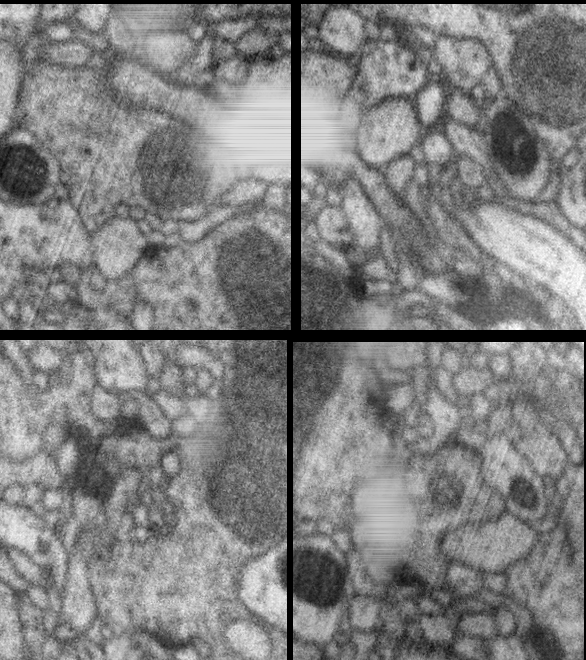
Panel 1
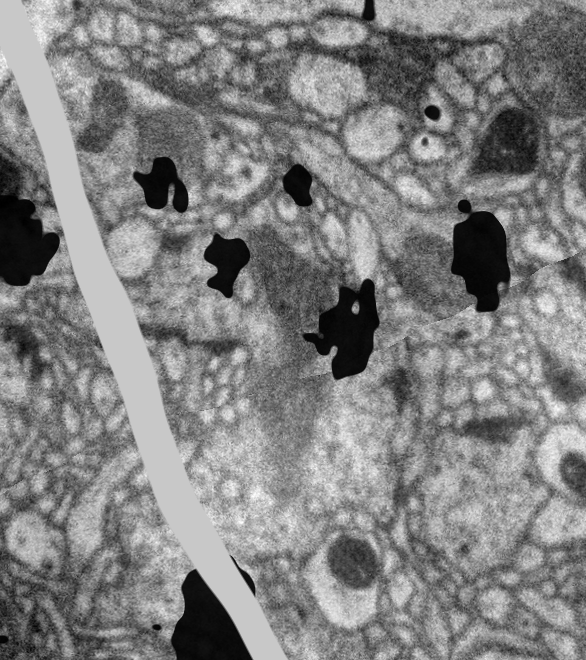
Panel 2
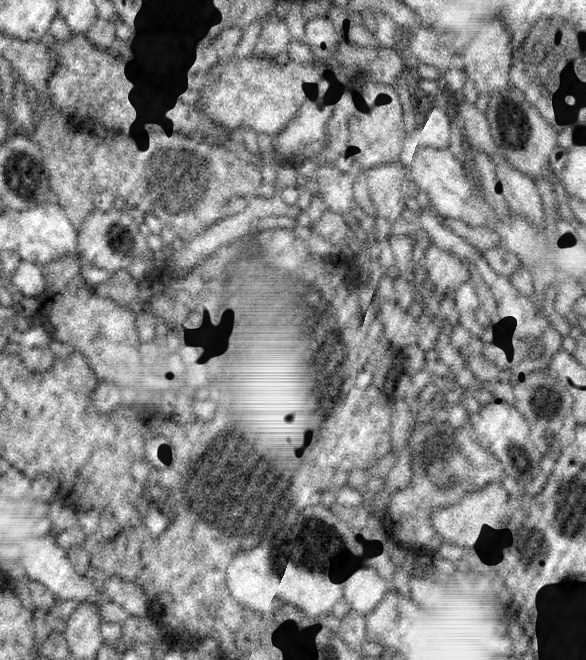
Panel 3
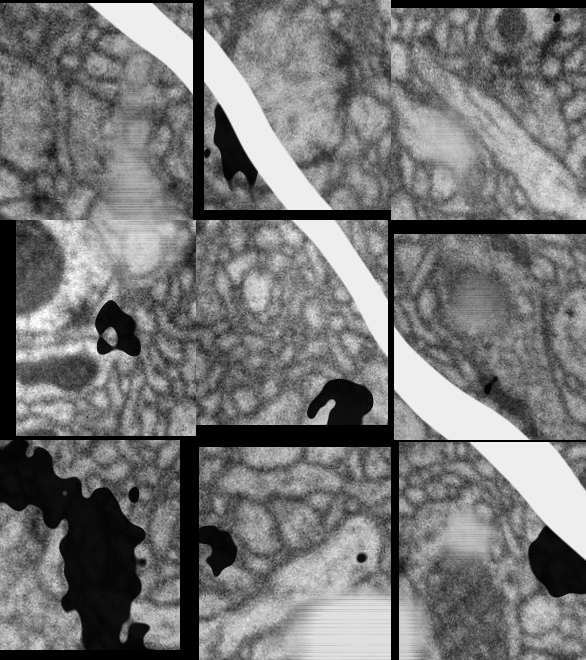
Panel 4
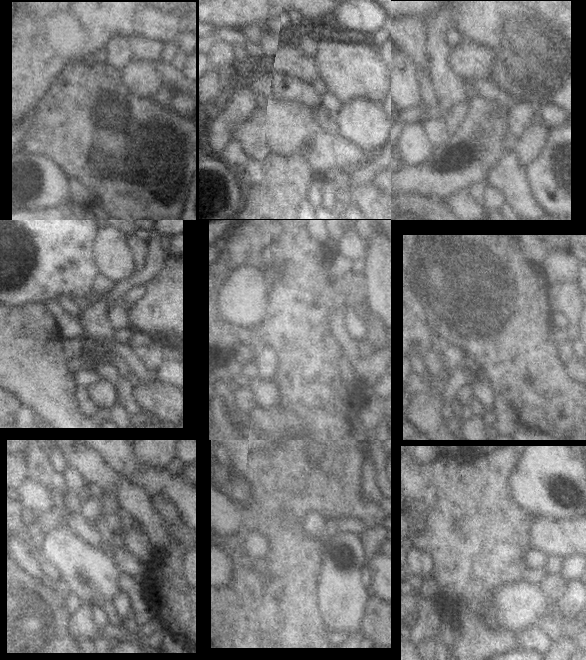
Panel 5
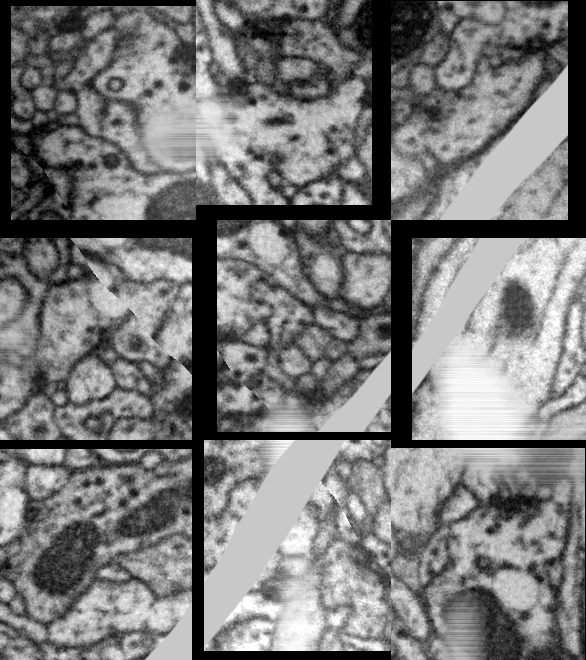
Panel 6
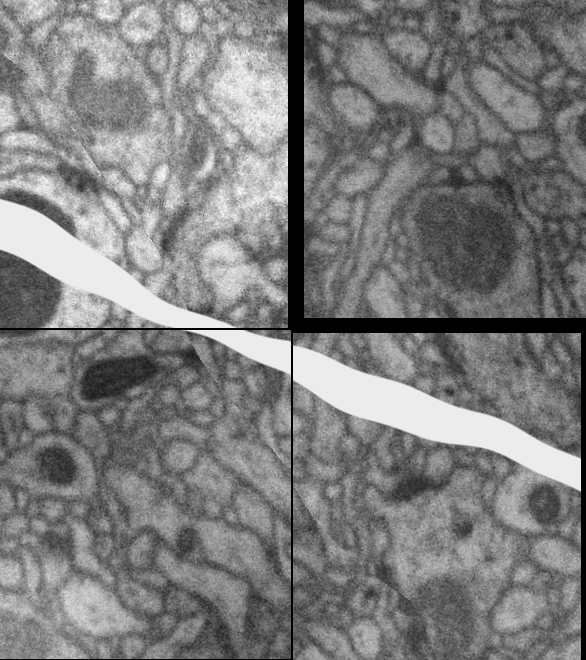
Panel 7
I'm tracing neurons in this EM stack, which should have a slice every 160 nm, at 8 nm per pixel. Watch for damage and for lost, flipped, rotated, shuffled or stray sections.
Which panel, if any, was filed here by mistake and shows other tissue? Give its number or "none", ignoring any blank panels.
6

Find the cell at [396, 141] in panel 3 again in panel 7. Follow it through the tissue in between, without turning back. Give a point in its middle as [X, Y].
[351, 104]

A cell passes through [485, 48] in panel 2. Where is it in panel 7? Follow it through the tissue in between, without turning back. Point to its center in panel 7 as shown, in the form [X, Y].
[515, 42]

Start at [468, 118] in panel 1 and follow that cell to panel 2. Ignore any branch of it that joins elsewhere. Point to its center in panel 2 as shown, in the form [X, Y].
[447, 77]

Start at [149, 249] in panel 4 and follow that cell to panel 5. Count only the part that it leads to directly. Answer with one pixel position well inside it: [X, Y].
[112, 254]

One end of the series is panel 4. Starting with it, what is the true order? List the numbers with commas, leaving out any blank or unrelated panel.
4, 7, 5, 2, 1, 3

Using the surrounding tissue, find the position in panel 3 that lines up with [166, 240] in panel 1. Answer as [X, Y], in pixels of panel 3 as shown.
[164, 247]

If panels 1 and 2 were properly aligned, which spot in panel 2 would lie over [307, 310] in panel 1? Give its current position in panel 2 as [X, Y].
[305, 305]

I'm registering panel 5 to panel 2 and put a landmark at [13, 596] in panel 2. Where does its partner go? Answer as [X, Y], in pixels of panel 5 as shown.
[39, 593]

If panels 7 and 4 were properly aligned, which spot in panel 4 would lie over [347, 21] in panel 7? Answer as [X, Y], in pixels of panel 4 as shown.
[371, 29]

